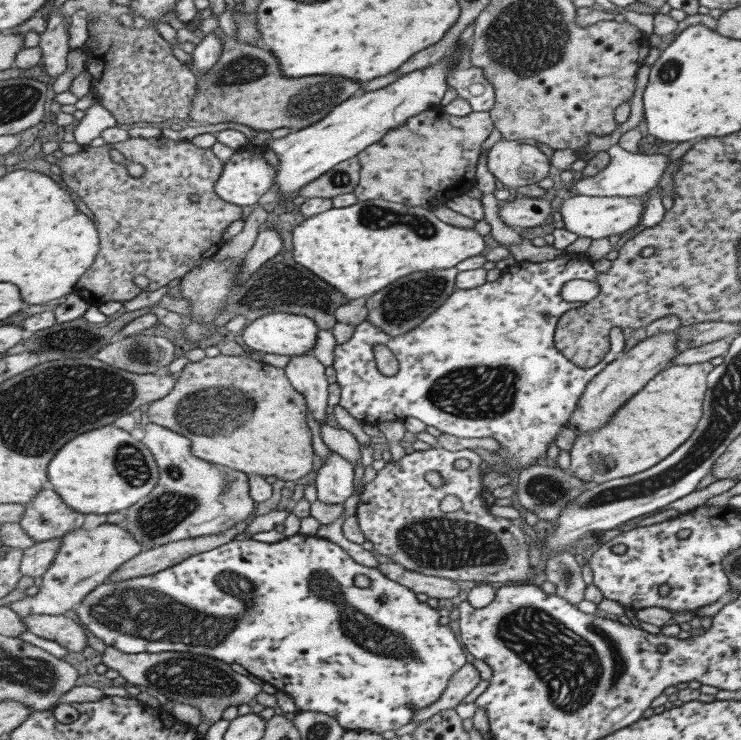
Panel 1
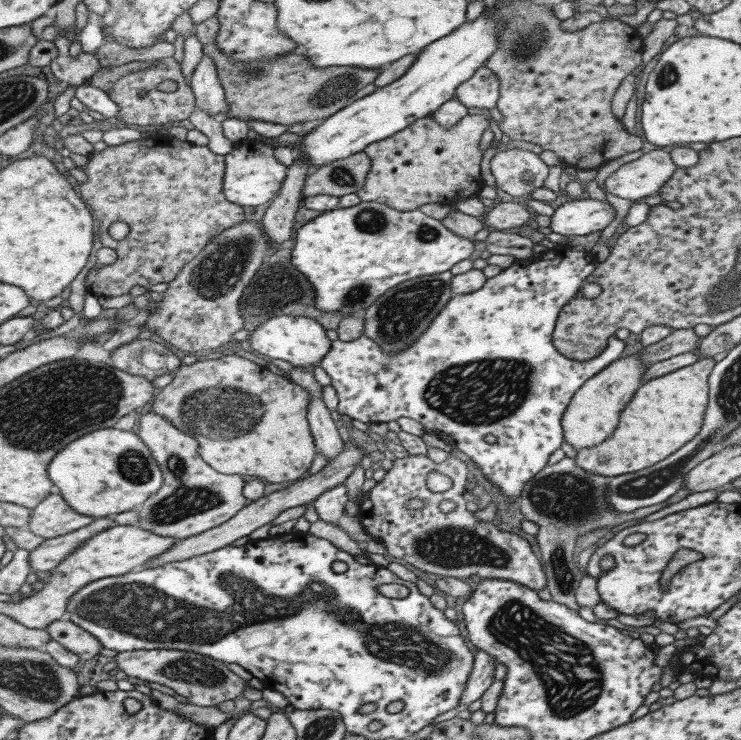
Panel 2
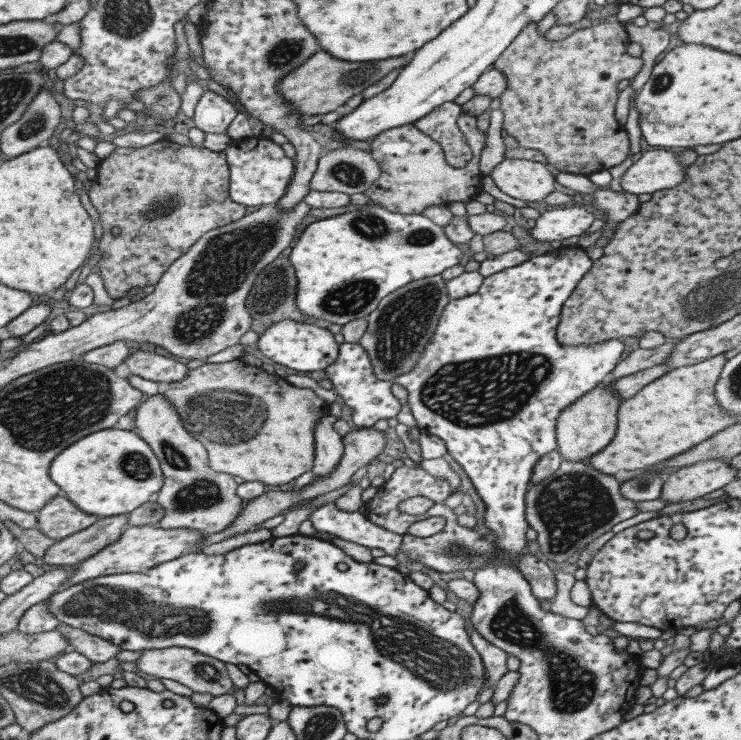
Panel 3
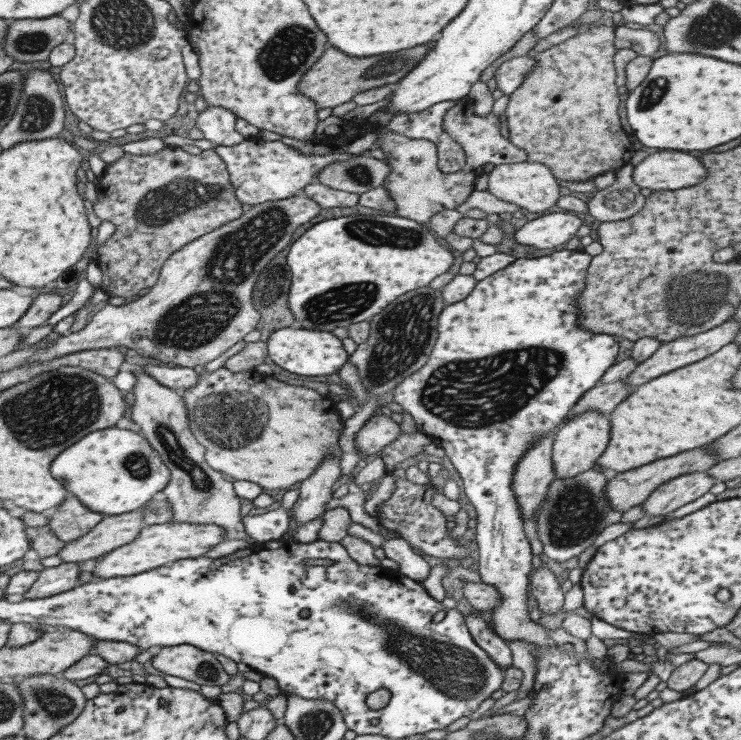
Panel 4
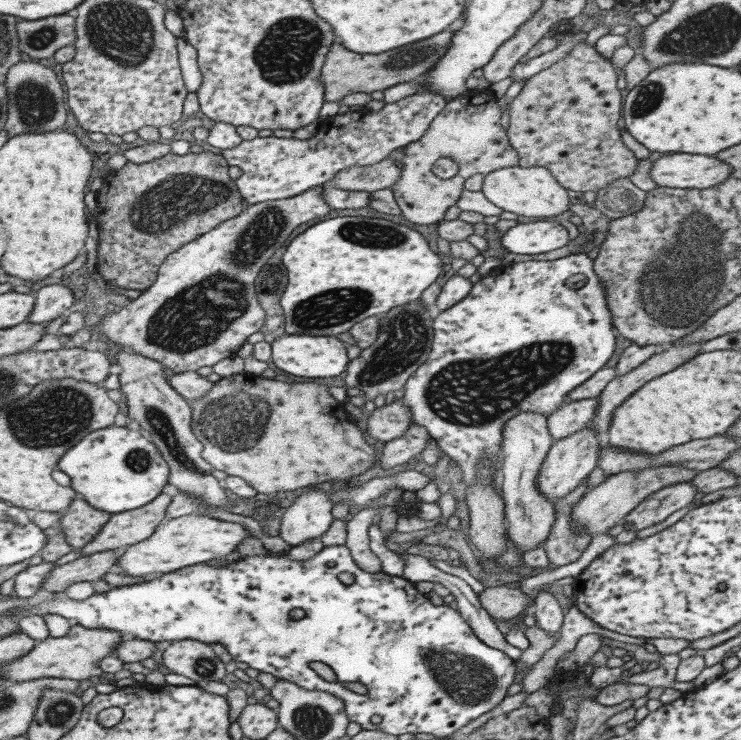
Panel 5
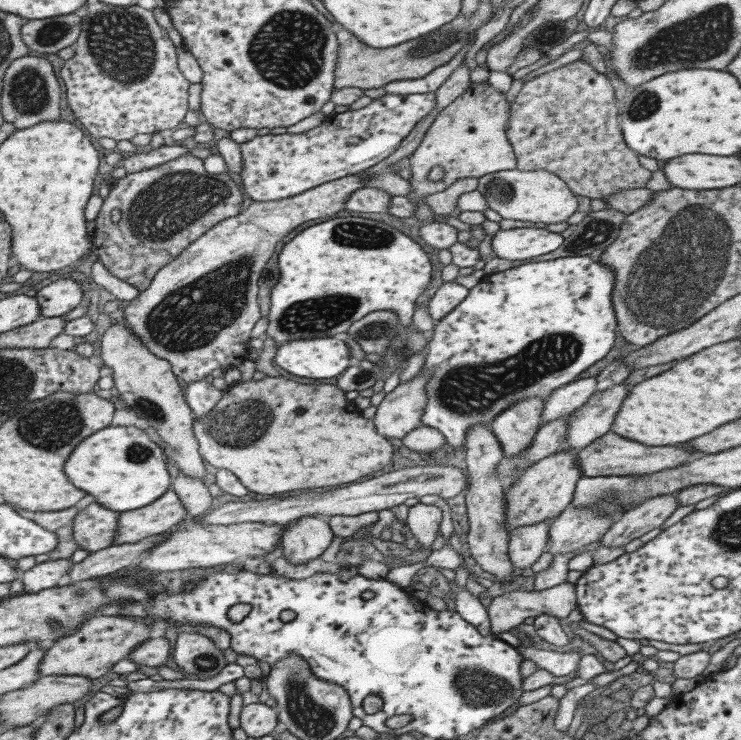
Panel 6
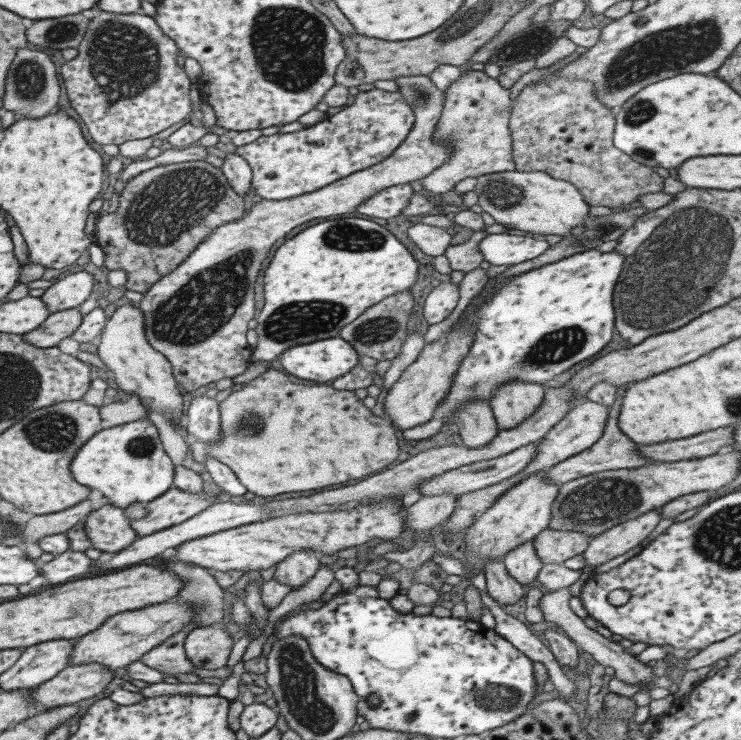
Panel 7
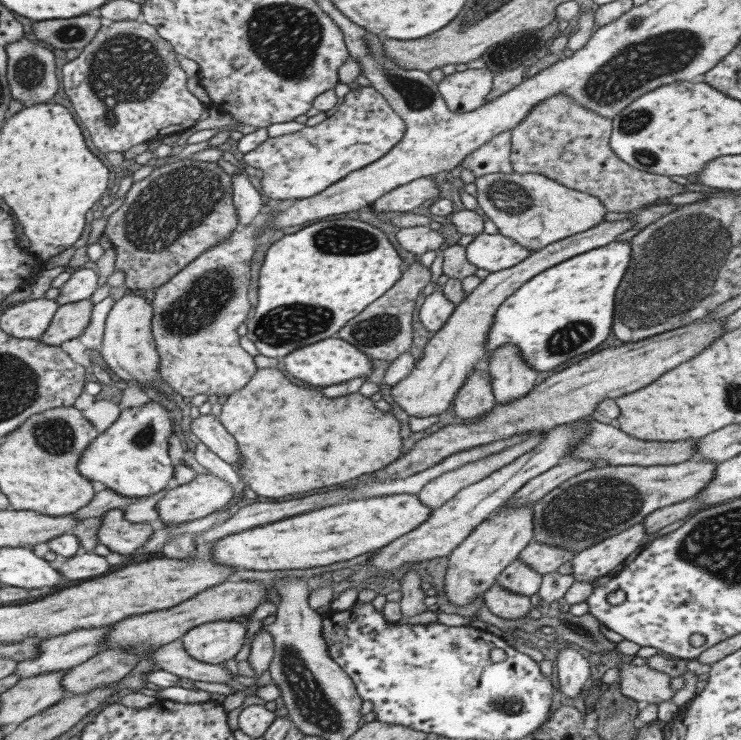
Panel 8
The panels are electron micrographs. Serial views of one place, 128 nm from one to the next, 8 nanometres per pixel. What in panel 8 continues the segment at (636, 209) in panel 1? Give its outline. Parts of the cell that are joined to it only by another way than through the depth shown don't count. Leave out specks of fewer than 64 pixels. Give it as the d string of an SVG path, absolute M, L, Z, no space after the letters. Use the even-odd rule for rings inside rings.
M481 232L465 247L465 259L475 268L483 268L489 272L513 266L525 260L531 253L523 245L499 233Z

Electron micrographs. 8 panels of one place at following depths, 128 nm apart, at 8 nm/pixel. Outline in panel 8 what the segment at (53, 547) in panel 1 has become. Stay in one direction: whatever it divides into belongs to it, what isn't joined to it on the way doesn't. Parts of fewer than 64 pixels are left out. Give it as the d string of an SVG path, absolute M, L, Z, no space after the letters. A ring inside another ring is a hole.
M211 472L195 474L193 480L190 480L188 484L177 485L170 489L156 504L159 523L164 526L165 524L178 524L201 518L215 510L226 508L235 500L235 497L231 484L217 478L215 474L211 474Z

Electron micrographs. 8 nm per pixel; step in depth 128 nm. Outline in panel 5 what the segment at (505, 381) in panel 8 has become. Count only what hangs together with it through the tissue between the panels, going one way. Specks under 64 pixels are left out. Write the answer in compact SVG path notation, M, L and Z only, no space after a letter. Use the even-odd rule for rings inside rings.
M519 412L502 431L499 468L499 492L504 502L506 538L524 552L541 546L555 520L553 502L537 489L537 474L547 450L554 443L546 426L546 417L533 412Z

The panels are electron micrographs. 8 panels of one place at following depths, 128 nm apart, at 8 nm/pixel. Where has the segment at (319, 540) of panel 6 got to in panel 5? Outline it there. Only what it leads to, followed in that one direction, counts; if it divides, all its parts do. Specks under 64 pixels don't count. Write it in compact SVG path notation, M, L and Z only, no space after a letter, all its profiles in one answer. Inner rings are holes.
M317 486L297 496L281 516L279 538L291 547L313 538L321 537L332 523L329 492L318 490Z

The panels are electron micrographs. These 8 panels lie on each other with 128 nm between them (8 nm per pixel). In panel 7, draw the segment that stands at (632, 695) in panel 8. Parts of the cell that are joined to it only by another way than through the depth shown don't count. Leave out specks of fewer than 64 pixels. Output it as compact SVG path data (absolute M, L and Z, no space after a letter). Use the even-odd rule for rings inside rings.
M569 587L559 588L559 590L548 591L539 599L537 608L541 610L542 620L550 622L550 625L562 631L569 637L578 647L579 651L587 652L595 662L609 668L613 668L614 676L627 684L640 685L637 691L647 691L647 682L657 677L653 674L650 667L635 659L633 654L629 654L626 649L614 643L614 639L610 640L601 636L597 631L589 629L569 608Z

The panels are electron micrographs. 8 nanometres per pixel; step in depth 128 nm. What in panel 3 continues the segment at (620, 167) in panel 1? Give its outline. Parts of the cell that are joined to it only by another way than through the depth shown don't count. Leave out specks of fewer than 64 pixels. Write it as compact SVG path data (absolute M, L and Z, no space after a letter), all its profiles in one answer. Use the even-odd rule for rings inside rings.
M653 148L643 151L641 157L621 174L621 190L638 195L672 189L685 177L685 166L678 162L677 156L676 150Z

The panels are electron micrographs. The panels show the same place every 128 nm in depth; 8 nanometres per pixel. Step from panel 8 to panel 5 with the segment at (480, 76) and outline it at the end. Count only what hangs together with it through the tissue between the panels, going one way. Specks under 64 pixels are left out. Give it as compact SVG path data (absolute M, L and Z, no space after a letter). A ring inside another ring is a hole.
M469 90L446 101L443 110L431 120L423 136L403 146L403 166L399 179L391 185L390 191L404 219L415 224L438 223L445 210L457 202L466 178L518 165L517 153L511 148L499 118L499 105L489 92ZM439 157L451 157L457 163L457 172L451 178L441 179L431 174Z

